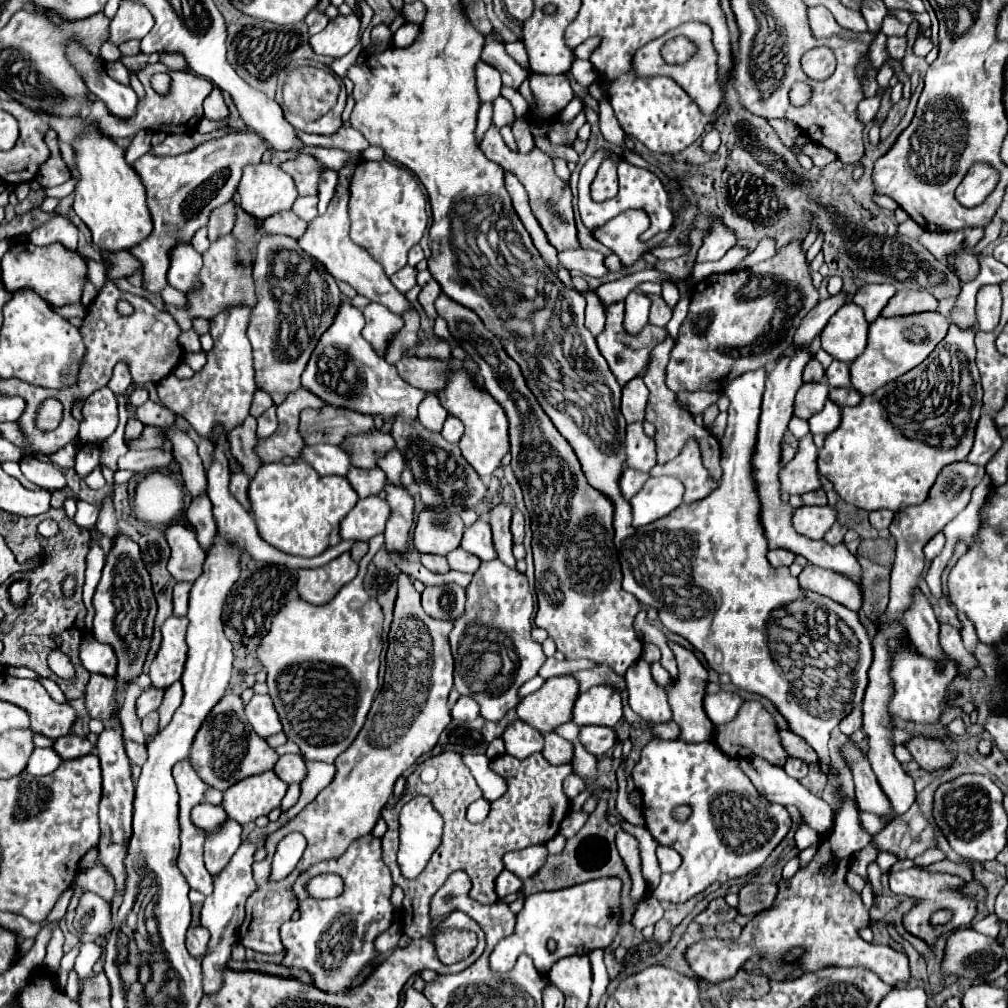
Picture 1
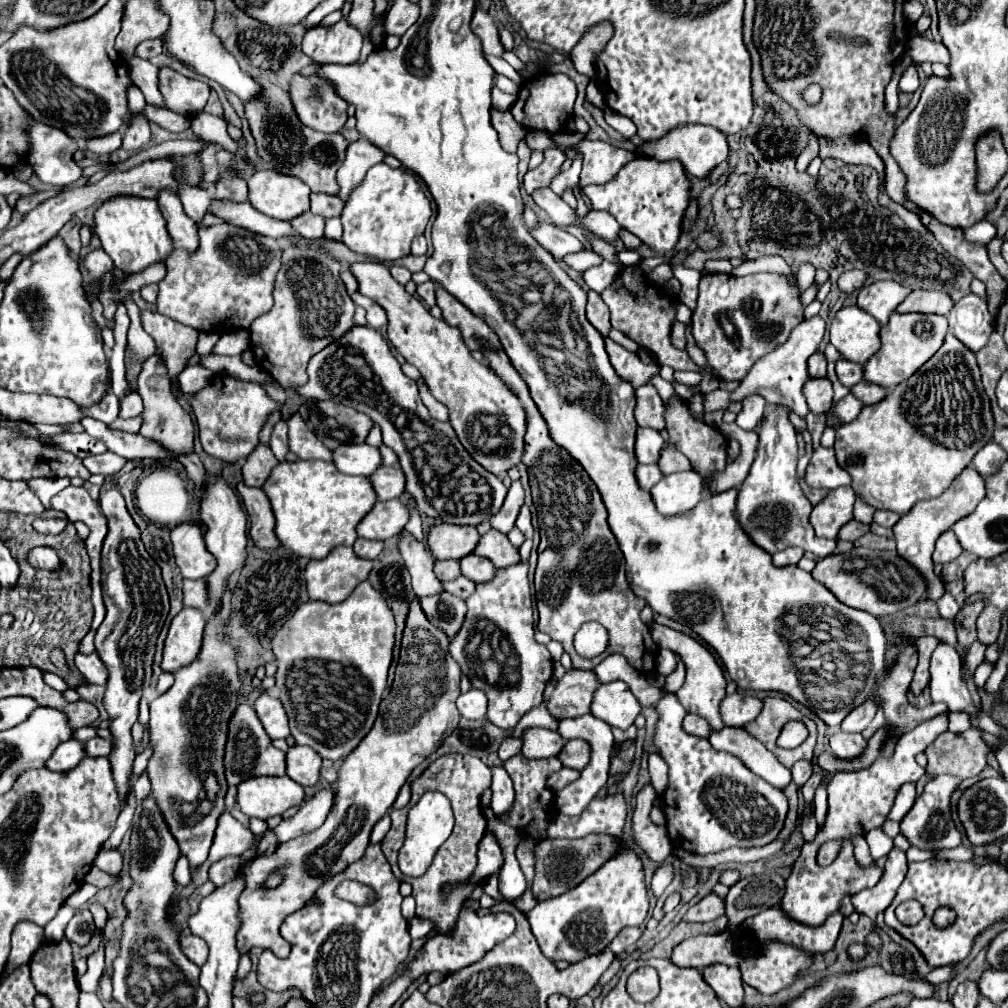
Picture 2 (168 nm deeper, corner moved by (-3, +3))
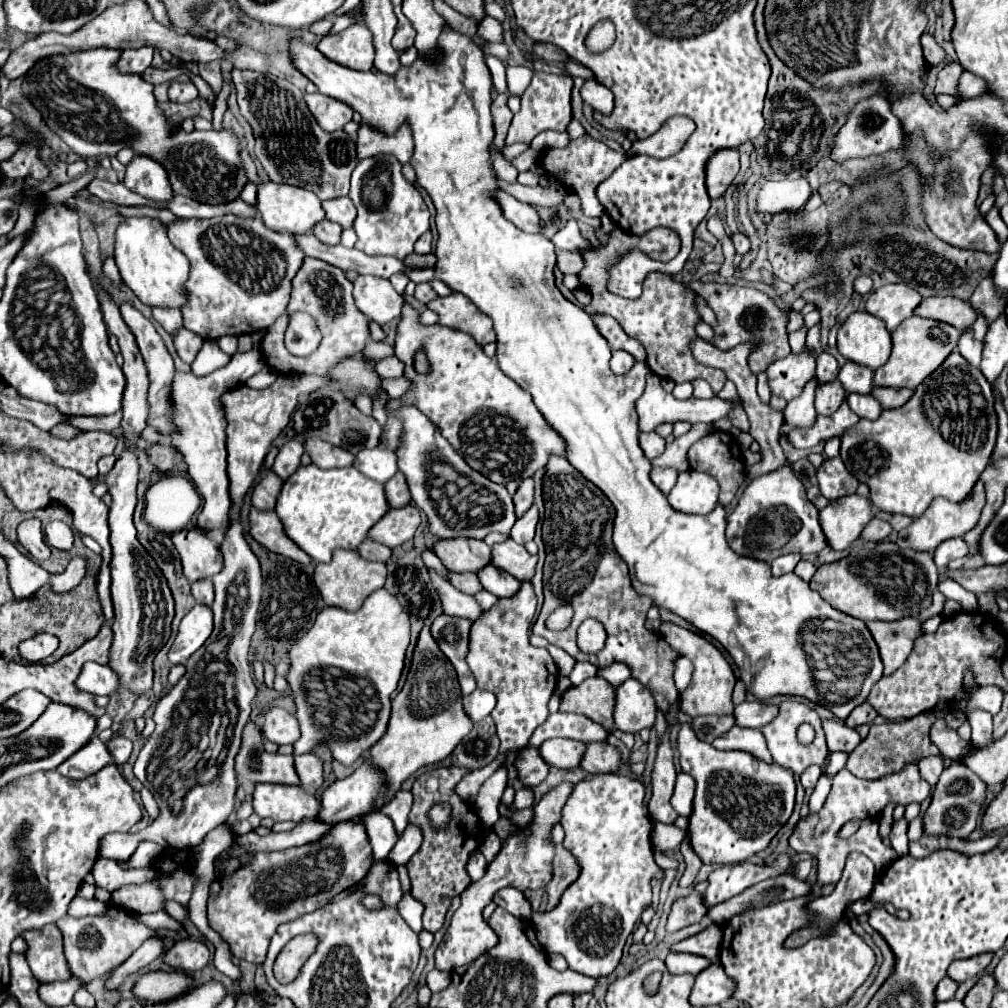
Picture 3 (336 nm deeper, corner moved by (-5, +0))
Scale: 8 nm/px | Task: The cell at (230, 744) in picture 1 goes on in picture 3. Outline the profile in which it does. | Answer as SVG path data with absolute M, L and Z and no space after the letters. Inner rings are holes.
M248 721L242 735L242 747L236 755L238 779L250 783L286 783L298 785L292 755L268 753L262 749L262 731L254 721Z

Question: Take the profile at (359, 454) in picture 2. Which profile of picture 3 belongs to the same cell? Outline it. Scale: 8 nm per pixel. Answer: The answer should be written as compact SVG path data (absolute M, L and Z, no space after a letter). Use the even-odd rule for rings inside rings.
M380 445L374 447L374 449L358 451L352 465L362 475L366 475L366 477L370 477L378 483L386 483L398 471L396 453L392 449L386 449L386 447L380 447Z

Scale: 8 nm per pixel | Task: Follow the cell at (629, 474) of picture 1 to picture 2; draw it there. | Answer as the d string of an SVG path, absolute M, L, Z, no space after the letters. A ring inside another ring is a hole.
M638 464L638 470L636 470L636 476L638 476L638 482L644 490L650 490L656 482L660 482L660 478L664 476L662 470L658 468L658 464Z

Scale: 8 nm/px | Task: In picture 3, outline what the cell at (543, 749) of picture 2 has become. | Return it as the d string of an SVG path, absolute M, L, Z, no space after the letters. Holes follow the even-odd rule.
M548 739L538 747L538 751L550 767L572 769L572 767L578 767L584 747L586 747L584 743L574 739Z

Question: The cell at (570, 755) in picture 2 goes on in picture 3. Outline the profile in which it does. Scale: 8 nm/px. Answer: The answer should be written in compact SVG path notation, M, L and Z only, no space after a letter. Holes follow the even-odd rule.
M590 743L582 755L580 769L588 773L614 773L620 765L620 753L610 743Z

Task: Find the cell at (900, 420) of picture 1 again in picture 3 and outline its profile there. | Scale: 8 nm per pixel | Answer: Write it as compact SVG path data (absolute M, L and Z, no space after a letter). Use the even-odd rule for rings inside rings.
M958 351L948 355L948 359L930 375L930 379L922 381L914 395L898 409L886 409L874 421L860 419L854 427L844 431L840 459L846 469L860 481L870 487L870 501L876 509L898 513L898 511L918 511L918 513L902 513L910 517L918 517L930 505L934 497L944 497L948 501L962 501L978 481L982 469L988 465L990 455L994 451L998 433L998 419L994 411L994 395L988 379L982 375L978 367L972 367L962 359Z

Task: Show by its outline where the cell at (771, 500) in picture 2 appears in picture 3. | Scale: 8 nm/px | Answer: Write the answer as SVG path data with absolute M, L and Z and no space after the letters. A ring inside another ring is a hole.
M786 461L778 471L760 475L746 485L736 509L728 515L726 539L736 553L768 563L782 553L808 555L820 553L828 547L818 523L818 509L808 501L802 481L794 475L790 461Z

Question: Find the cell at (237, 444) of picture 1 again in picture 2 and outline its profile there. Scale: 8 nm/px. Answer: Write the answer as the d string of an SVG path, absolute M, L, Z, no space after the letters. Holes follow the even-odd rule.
M258 444L256 452L252 452L252 458L248 456L248 460L244 460L244 466L242 466L244 484L262 488L266 484L266 480L270 478L270 472L276 464L278 464L278 460L272 454L272 450L264 444Z

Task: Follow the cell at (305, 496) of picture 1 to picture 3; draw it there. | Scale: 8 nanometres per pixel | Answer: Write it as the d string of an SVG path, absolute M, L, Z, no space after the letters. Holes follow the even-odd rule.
M306 465L284 481L274 509L286 535L316 563L328 563L334 549L356 549L368 537L368 529L388 511L388 501L384 485L364 477L354 467L320 469Z

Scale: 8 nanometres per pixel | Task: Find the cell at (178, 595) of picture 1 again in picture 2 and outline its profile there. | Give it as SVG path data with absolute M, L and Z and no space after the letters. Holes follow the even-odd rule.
M184 580L184 606L208 610L208 584L204 580Z

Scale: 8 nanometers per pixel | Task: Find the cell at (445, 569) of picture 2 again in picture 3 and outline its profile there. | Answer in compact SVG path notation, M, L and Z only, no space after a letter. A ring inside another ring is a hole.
M450 571L450 583L458 591L468 593L468 595L478 593L482 589L482 585L480 585L480 581L478 581L478 577L474 573L454 573L454 571Z

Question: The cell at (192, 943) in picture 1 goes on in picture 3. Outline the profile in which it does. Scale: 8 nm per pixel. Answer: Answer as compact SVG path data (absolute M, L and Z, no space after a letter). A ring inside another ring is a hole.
M180 939L176 941L170 951L166 953L166 963L172 969L180 969L180 971L200 971L208 965L210 959L210 951L202 941L194 941L194 939Z

